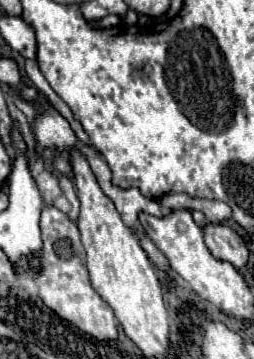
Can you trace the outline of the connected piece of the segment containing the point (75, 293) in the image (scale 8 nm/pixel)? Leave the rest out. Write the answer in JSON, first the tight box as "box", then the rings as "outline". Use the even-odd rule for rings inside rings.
{"box":[35,207,119,341],"outline":[[[49,207],[41,213],[41,231],[43,231],[43,269],[35,275],[39,285],[39,297],[43,303],[53,309],[61,319],[79,327],[83,333],[99,341],[115,341],[119,337],[117,321],[113,309],[95,293],[89,281],[89,271],[85,263],[85,251],[79,239],[77,225],[59,209]]]}

